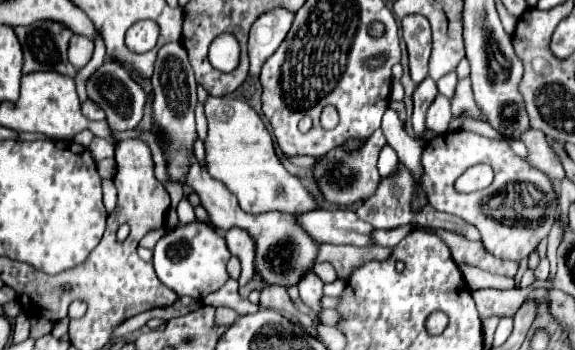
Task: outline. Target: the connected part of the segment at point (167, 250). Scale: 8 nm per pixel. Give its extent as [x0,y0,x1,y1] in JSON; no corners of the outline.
[154,221,230,299]

